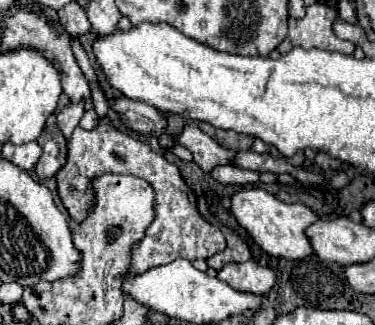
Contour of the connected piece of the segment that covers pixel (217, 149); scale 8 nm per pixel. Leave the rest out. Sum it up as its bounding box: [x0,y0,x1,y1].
[174,126,234,172]

